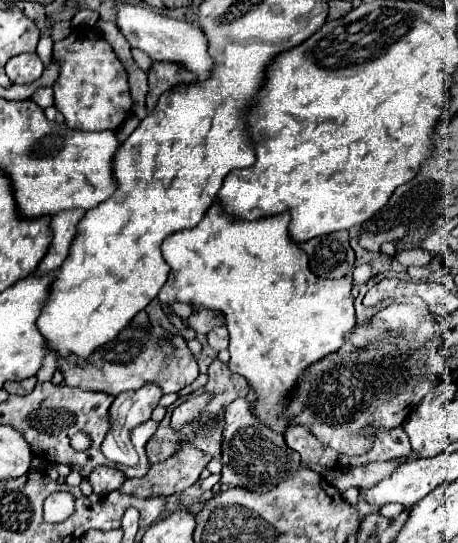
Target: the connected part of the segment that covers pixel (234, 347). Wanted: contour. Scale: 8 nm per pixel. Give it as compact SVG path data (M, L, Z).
M216 200L204 214L198 226L178 230L170 234L162 244L164 260L170 266L166 284L162 286L158 300L162 304L186 302L196 308L222 310L226 328L230 332L230 362L228 368L242 374L250 386L256 388L256 418L270 424L274 430L286 430L286 422L280 420L282 400L296 384L296 378L312 362L318 362L326 354L338 350L346 332L356 324L354 302L350 296L352 280L322 280L310 272L308 254L288 234L290 212L264 216L258 220L240 220L226 212L224 204Z

